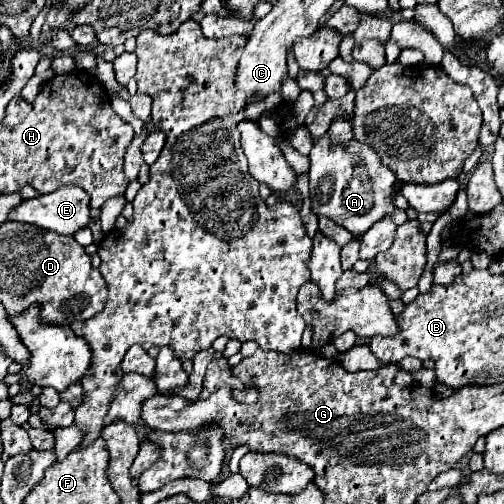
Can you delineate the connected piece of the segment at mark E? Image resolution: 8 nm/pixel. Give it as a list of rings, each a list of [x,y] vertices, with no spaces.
[[[61,186],[59,190],[55,190],[51,194],[41,194],[39,198],[25,200],[19,208],[11,210],[9,220],[27,222],[27,224],[35,224],[39,228],[45,228],[49,232],[73,236],[77,230],[89,226],[89,222],[91,222],[89,210],[91,210],[89,208],[89,196],[81,188],[77,188],[77,186]]]

